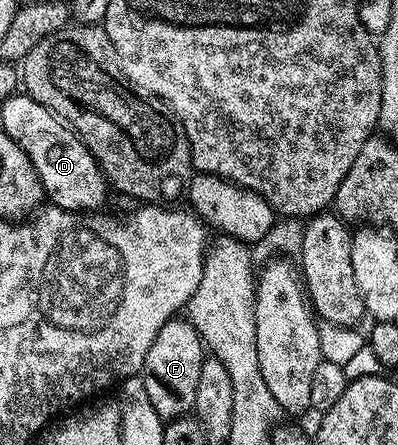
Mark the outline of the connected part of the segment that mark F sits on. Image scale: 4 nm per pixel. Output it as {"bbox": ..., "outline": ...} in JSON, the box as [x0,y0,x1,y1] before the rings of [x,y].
{"bbox":[139,319,207,423],"outline":[[[174,319],[159,327],[155,335],[155,343],[151,343],[151,351],[147,351],[147,359],[139,376],[147,391],[147,399],[151,399],[151,407],[155,407],[162,422],[168,423],[177,417],[184,417],[194,412],[195,387],[199,387],[199,371],[206,356],[207,350],[201,340],[201,334],[195,331],[195,327],[188,319]]]}

